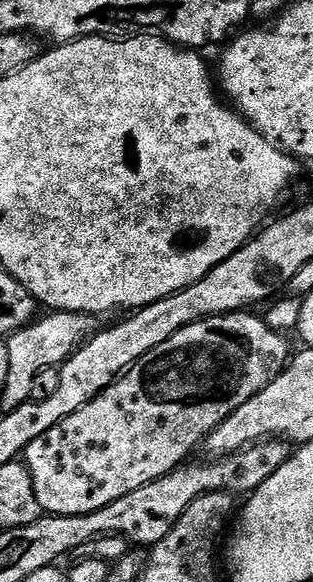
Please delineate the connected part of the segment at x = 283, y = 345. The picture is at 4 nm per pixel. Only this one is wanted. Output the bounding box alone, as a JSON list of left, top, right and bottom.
[22,312,290,516]

